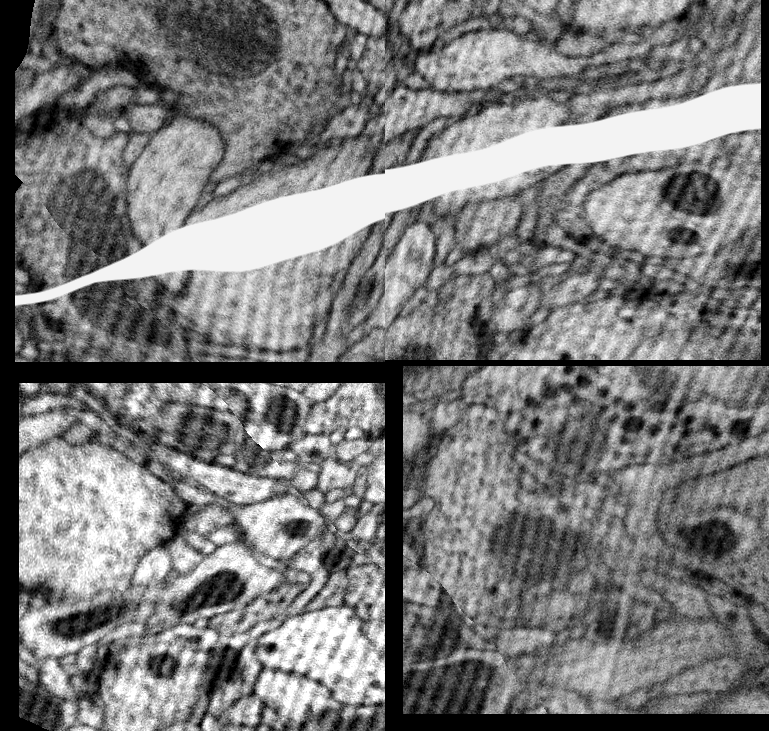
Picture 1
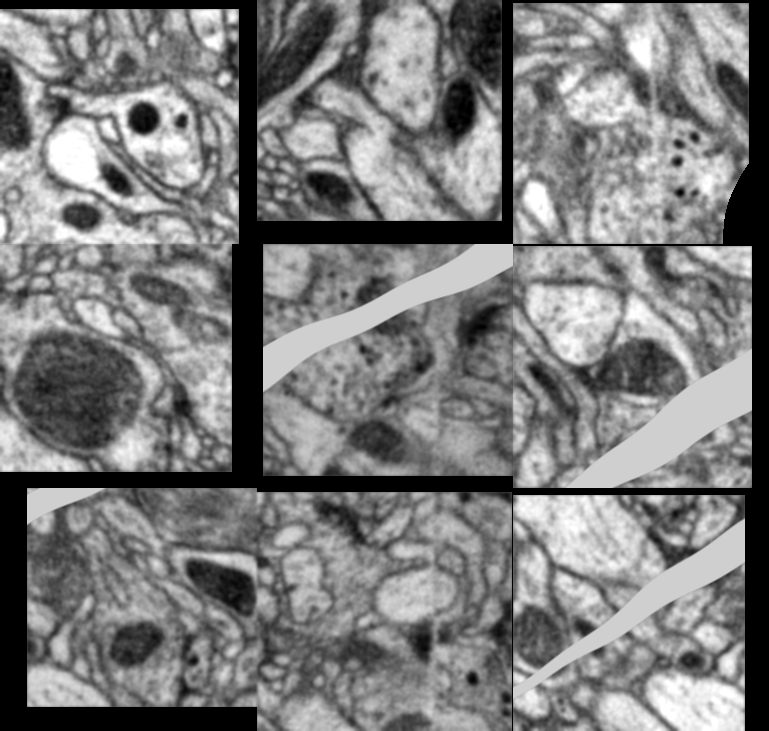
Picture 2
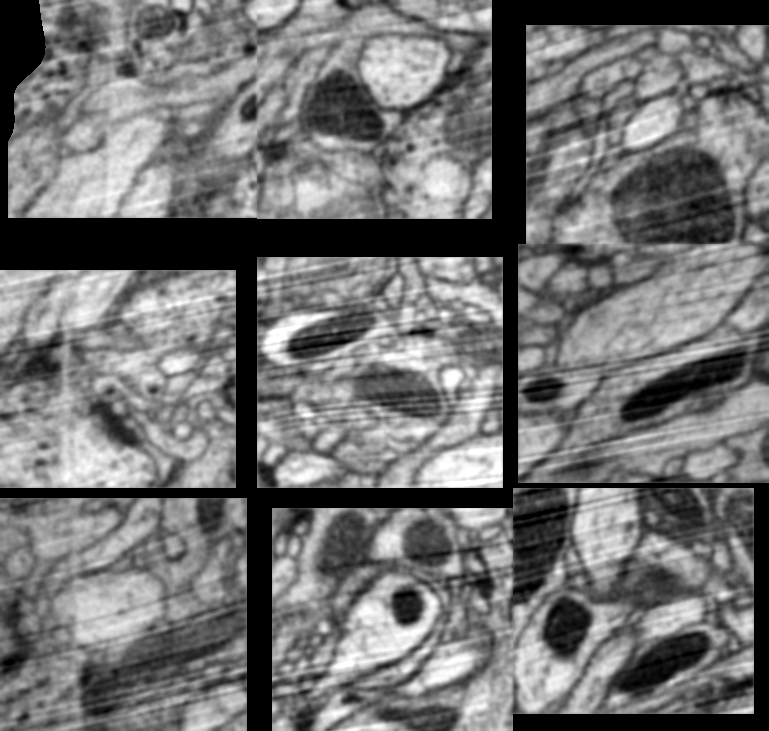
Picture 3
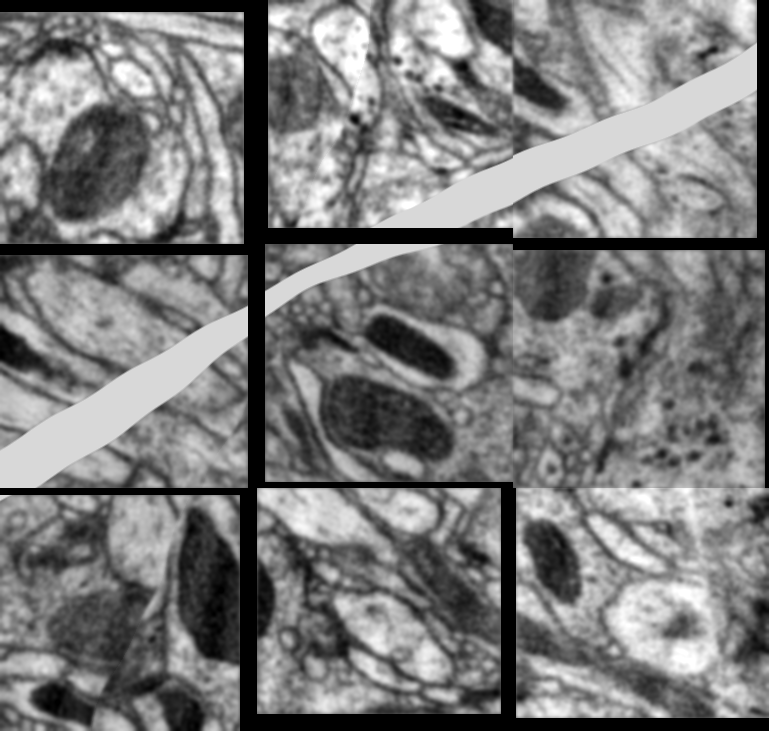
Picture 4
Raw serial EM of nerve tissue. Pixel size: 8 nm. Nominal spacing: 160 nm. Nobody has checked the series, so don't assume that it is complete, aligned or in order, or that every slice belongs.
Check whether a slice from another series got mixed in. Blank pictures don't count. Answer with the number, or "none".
none

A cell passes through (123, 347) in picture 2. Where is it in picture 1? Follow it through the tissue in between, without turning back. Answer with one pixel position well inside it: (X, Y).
(79, 516)

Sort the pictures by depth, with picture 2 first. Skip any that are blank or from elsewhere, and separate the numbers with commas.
2, 3, 4, 1

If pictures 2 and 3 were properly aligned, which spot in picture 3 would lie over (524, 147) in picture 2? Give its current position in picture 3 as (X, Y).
(200, 405)

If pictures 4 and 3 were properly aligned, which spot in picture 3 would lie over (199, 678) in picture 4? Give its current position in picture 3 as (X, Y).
(544, 613)

